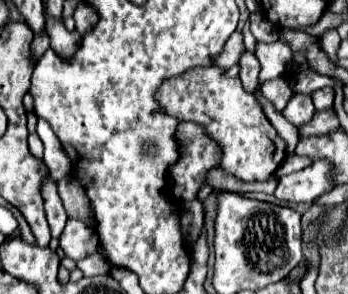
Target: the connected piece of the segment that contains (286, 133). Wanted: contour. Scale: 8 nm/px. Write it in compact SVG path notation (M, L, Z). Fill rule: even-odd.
M262 93L255 94L255 96L270 123L274 126L279 135L285 140L287 144L287 154L293 154L299 141L298 129L287 121L282 114L278 114L273 104L264 98Z

